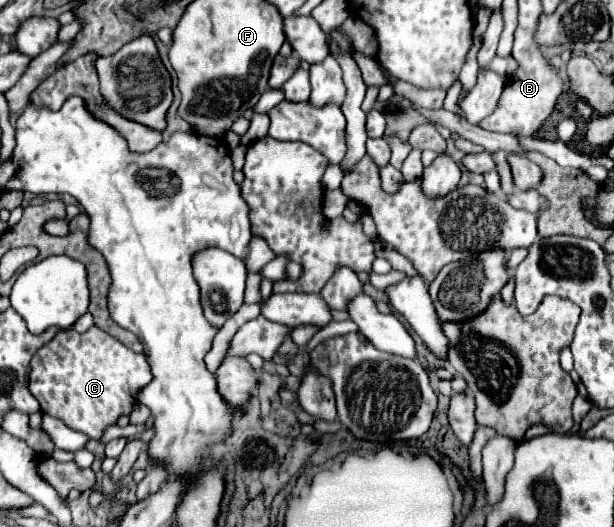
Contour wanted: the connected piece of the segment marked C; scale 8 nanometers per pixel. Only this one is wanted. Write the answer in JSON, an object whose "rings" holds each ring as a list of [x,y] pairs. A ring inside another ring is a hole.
{"rings":[[[91,327],[85,333],[69,329],[59,331],[53,341],[33,355],[29,391],[39,401],[43,413],[61,419],[73,431],[101,439],[109,425],[133,411],[137,393],[151,379],[153,375],[143,353],[129,351],[129,347],[99,327]]]}

